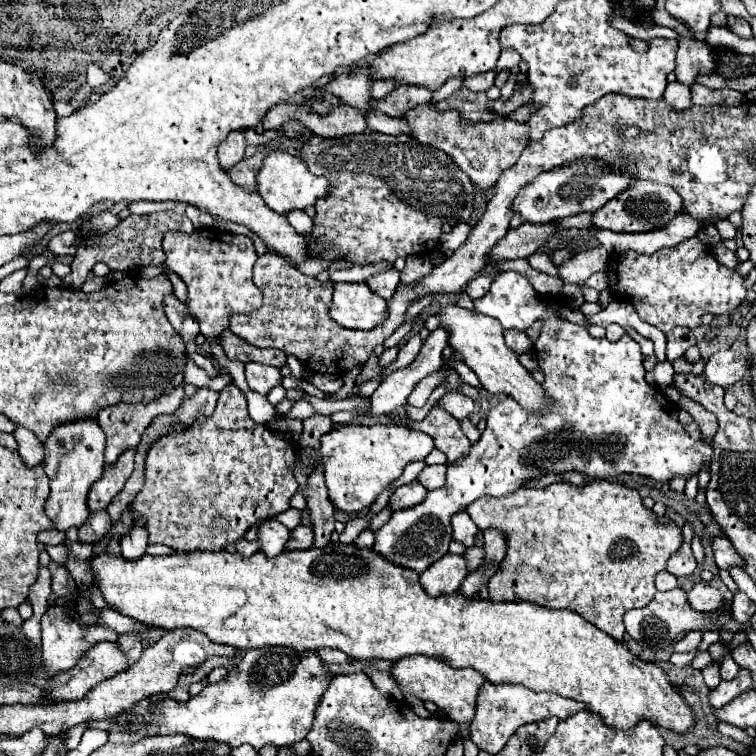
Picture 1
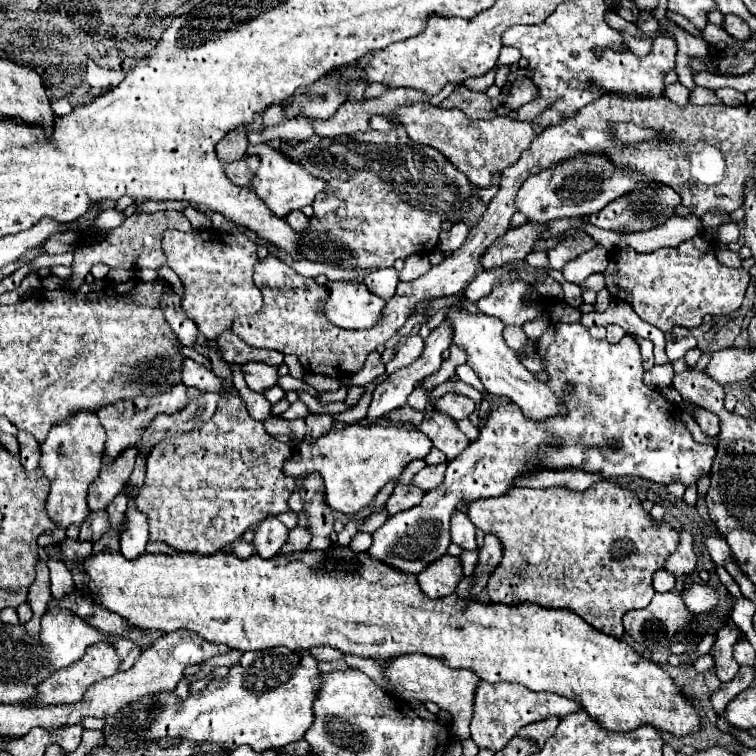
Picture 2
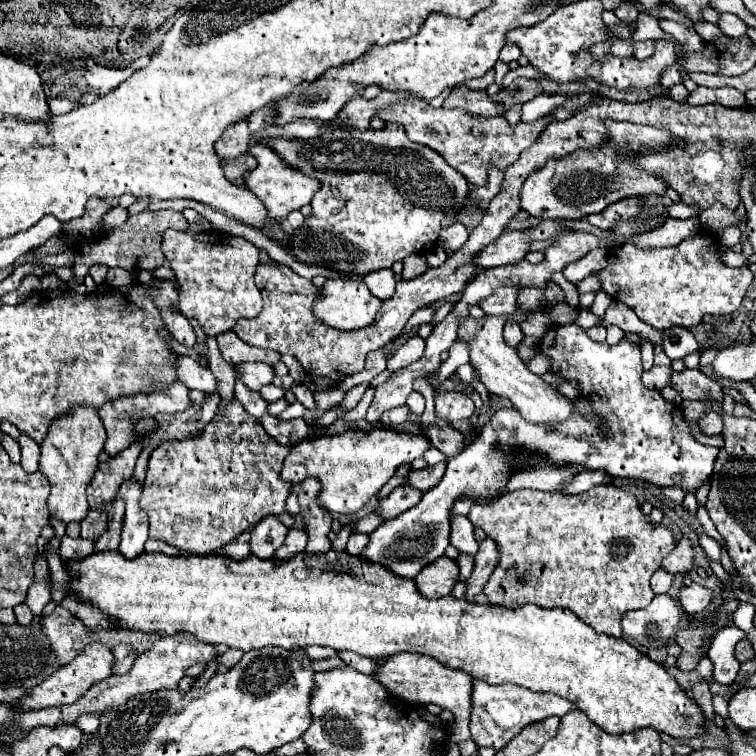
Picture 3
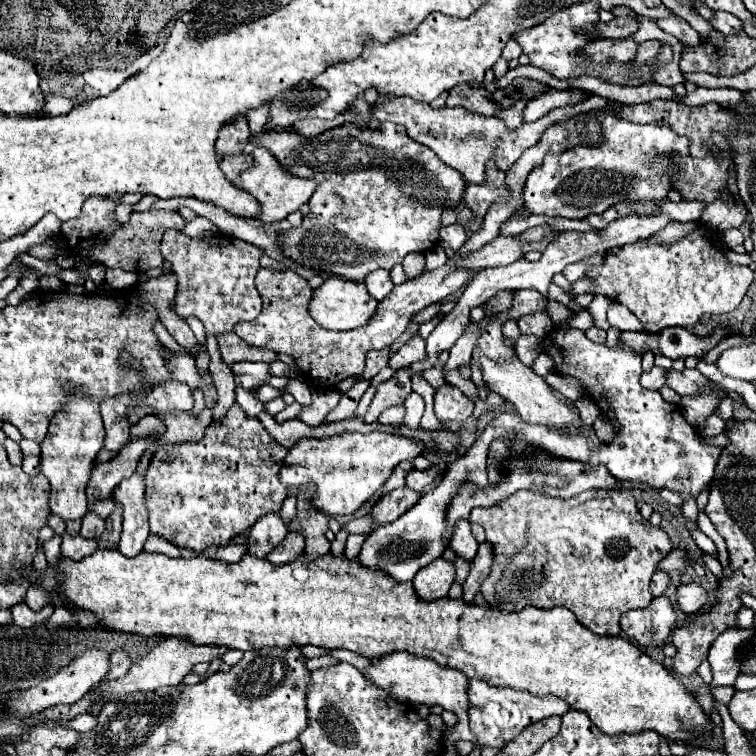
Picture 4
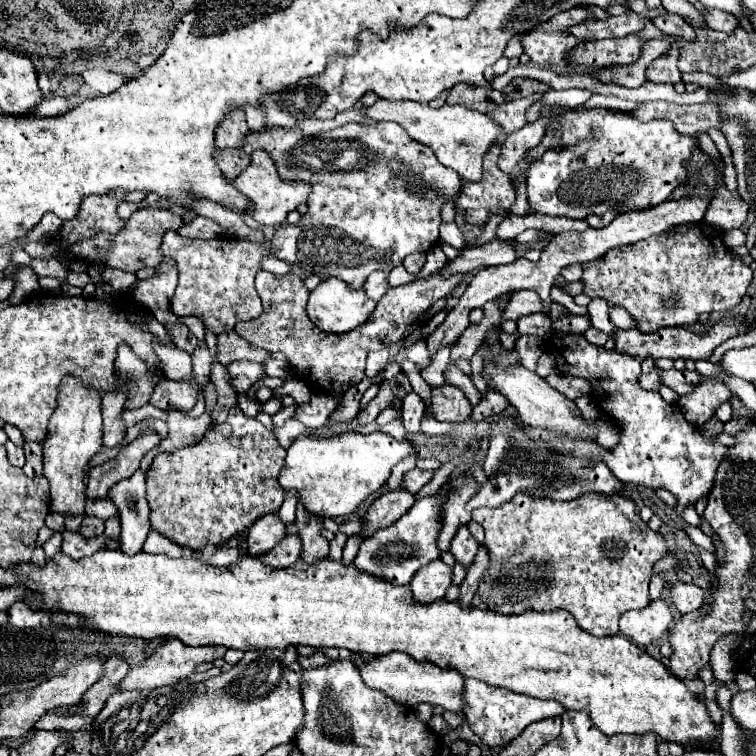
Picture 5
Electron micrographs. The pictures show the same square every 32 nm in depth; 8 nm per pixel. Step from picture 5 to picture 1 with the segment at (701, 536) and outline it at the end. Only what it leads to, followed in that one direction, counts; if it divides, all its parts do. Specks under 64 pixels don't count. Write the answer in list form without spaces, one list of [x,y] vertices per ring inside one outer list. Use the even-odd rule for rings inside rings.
[[[714,538],[712,550],[714,550],[714,560],[716,560],[718,568],[722,568],[722,570],[730,570],[732,566],[738,566],[738,568],[746,566],[744,558],[736,552],[736,548],[732,546],[732,542],[728,538]]]

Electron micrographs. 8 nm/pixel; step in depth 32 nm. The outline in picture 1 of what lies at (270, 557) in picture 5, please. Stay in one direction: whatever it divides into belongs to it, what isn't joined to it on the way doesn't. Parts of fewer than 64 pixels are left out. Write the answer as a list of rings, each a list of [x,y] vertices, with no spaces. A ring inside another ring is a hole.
[[[300,524],[292,530],[286,550],[308,550],[308,548],[312,548],[312,528]]]

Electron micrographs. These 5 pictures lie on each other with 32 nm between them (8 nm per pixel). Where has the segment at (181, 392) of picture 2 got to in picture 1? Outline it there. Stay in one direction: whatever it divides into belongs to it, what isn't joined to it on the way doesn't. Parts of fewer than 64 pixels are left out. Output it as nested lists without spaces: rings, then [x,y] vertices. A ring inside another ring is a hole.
[[[176,388],[172,394],[168,396],[160,396],[152,402],[138,402],[138,404],[116,404],[116,406],[108,406],[102,408],[98,412],[98,424],[106,434],[106,464],[114,464],[118,460],[118,456],[130,448],[136,448],[140,444],[142,432],[146,430],[146,426],[152,422],[154,416],[158,414],[172,414],[180,402],[184,400],[184,388]]]

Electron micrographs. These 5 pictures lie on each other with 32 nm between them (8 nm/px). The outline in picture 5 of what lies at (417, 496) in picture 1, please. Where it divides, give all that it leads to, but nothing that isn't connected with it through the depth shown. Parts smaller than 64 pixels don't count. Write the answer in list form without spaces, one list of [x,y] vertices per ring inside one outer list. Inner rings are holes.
[[[406,488],[400,490],[392,490],[382,494],[378,500],[374,500],[374,504],[368,508],[364,520],[366,520],[366,528],[360,532],[360,536],[372,536],[376,530],[386,528],[388,524],[396,522],[402,514],[406,514],[412,504],[416,502],[416,494],[408,492]]]

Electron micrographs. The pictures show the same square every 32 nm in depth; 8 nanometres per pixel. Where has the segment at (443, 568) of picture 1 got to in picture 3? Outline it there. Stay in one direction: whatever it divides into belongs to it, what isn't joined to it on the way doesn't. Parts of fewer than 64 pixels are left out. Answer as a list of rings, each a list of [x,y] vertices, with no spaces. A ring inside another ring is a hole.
[[[442,556],[416,576],[416,586],[426,598],[442,598],[452,594],[452,588],[458,582],[458,574],[460,568],[456,560]]]

